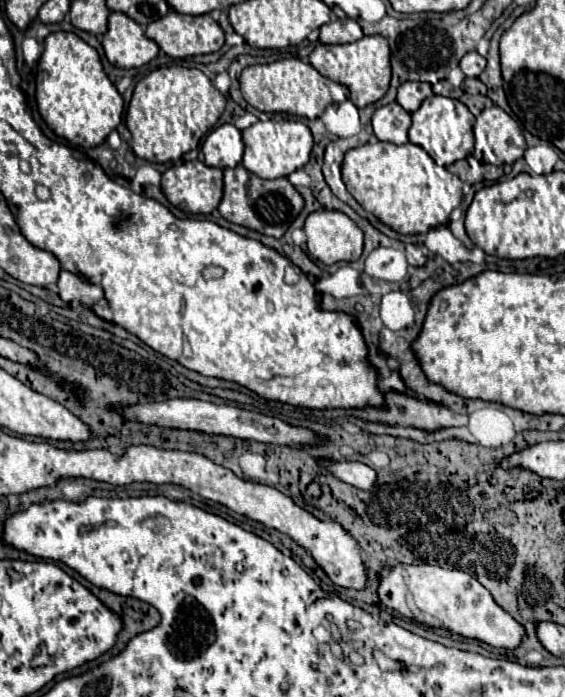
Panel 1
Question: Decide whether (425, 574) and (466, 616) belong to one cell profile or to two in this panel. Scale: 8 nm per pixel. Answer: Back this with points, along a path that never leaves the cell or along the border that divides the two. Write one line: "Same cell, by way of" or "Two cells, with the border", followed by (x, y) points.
Same cell, by way of (452, 611)

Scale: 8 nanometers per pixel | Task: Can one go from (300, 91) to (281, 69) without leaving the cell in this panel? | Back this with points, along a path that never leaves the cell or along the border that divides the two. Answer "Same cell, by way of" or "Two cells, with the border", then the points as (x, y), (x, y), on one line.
Same cell, by way of (278, 92)

